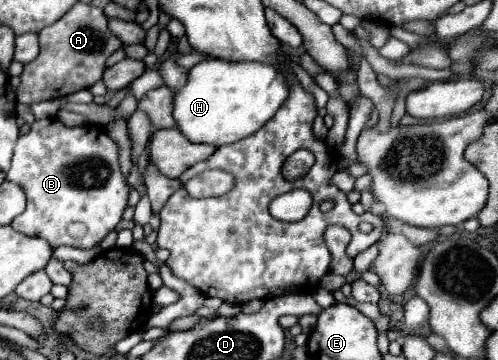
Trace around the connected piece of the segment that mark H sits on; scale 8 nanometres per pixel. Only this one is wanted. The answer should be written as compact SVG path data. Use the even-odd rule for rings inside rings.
M208 59L194 65L188 71L188 79L182 89L174 89L174 119L180 133L192 143L206 143L220 147L222 143L236 143L256 133L286 101L288 85L284 77L264 63L230 63L220 59Z

